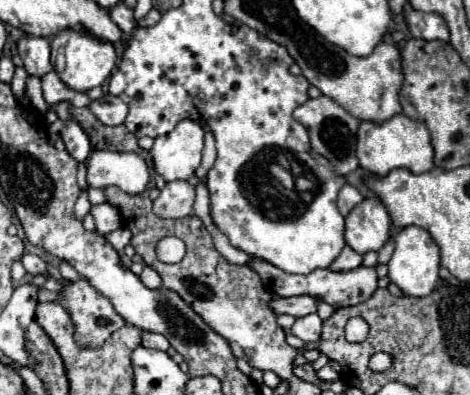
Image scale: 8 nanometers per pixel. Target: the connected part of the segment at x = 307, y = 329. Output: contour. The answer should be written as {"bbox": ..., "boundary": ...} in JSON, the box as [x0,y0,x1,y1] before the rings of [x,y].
{"bbox":[291,314,321,344],"boundary":[[[307,314],[303,318],[297,318],[291,332],[301,338],[305,344],[317,344],[321,338],[321,318],[317,314]]]}

